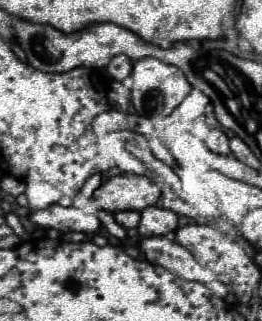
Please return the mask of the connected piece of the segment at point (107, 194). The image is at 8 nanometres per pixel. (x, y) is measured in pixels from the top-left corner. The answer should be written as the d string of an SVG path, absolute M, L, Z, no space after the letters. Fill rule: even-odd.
M117 175L105 181L93 193L93 205L101 211L143 211L157 205L161 199L161 189L155 181L143 175Z

